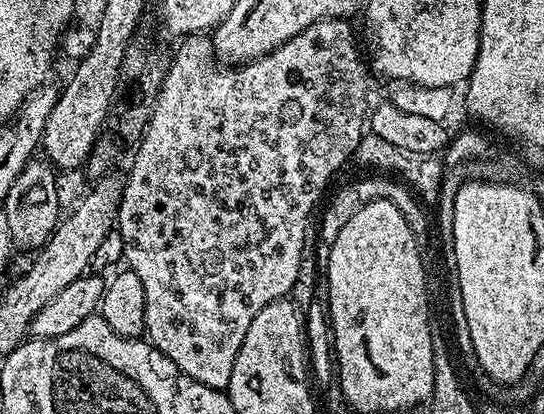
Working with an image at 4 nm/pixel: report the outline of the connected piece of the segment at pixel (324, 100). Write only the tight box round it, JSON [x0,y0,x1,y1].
[116,19,368,390]

